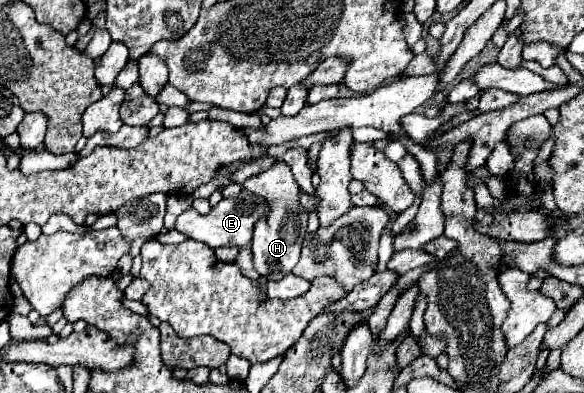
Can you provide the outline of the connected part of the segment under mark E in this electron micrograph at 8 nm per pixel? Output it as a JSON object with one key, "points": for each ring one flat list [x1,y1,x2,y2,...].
{"points":[[240,191,240,195,234,197,234,199,222,199,218,205,214,205,210,209,208,215,200,215,196,209,190,207,182,215,178,215,174,229,184,233,188,239,208,243,212,249,224,247,224,245,246,247,246,245,250,245,254,223,260,219,260,215,266,215,266,211,268,211,266,207,268,207,266,201,262,201,260,197,256,197,248,191]]}

